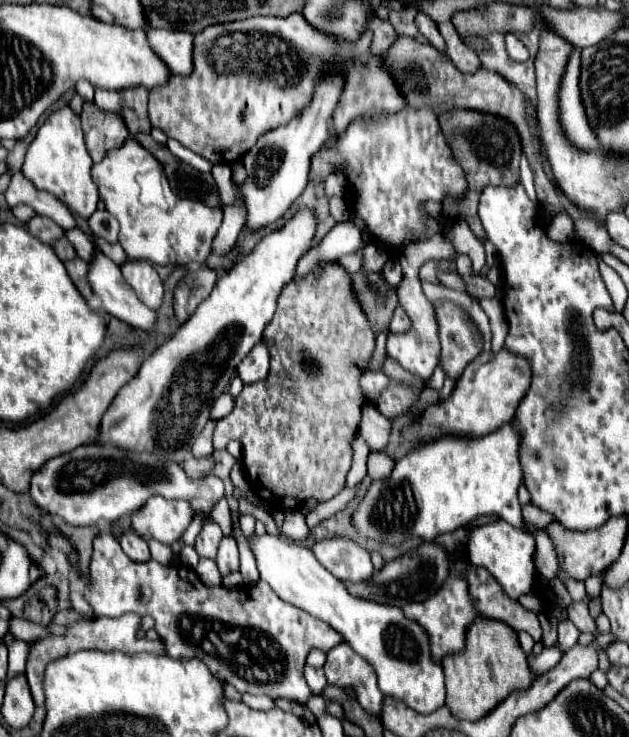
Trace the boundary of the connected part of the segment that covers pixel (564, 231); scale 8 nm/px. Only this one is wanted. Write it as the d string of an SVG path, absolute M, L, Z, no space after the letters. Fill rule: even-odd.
M560 212L554 216L554 220L548 226L548 234L556 240L556 242L570 242L574 240L574 220L570 214Z

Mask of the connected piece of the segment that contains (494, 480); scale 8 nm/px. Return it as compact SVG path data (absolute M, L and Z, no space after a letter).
M504 424L500 426L500 430L492 432L492 434L486 434L482 438L474 438L474 440L464 440L464 438L442 438L442 442L432 442L430 446L416 446L412 448L404 458L396 460L394 464L394 470L388 478L384 480L372 480L372 484L368 486L364 498L360 500L360 504L356 506L356 510L352 512L352 526L358 530L360 536L364 538L372 538L380 544L388 544L388 546L400 546L404 542L408 542L408 536L410 538L420 538L424 542L434 542L440 534L446 534L446 532L454 532L456 528L462 528L464 524L468 524L470 520L474 520L476 516L482 516L482 514L498 514L502 520L506 520L508 524L524 530L524 520L522 514L520 514L520 502L518 502L518 486L522 482L522 468L520 468L520 462L518 462L518 434L516 430L510 426L510 424Z

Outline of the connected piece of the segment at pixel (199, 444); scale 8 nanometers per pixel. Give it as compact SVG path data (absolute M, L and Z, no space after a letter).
M210 420L206 424L206 428L202 430L200 438L196 440L196 444L192 446L192 454L194 456L206 456L206 454L212 454L212 434L214 434L214 428L216 428L216 420Z

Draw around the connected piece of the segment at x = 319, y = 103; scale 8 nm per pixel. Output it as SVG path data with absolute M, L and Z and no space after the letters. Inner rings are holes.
M330 74L330 78L322 78L322 86L318 86L318 94L314 94L314 102L310 104L310 108L306 108L298 118L294 118L286 126L262 134L256 146L244 154L246 180L242 184L236 184L232 176L226 174L224 164L212 166L212 176L220 196L220 208L228 208L242 202L246 208L244 230L254 232L268 224L274 224L292 206L292 202L304 192L308 184L310 158L314 150L320 150L320 146L332 138L328 130L328 122L338 102L340 90L342 90L342 78L338 78L338 74Z

